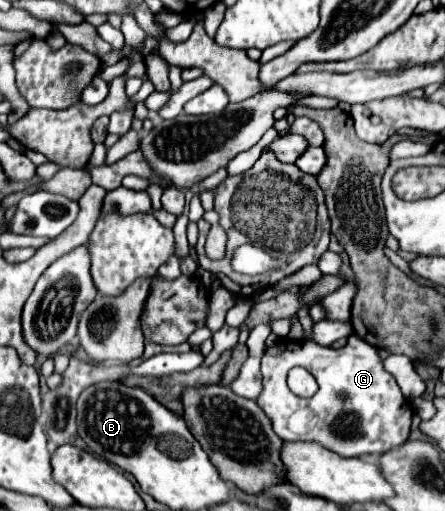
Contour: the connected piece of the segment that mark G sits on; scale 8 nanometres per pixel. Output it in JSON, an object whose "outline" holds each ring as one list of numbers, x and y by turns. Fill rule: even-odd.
{"outline":[[351,334,347,346,343,346,339,350,323,348,319,344,313,344,311,340,295,342,289,338,281,338,275,346,265,350,261,372,263,372,263,392,257,398,257,404,267,414,267,418,273,422,273,430,283,440,317,442,317,444,329,448,331,452,337,452,339,456,351,458,351,456,361,456,361,454,387,452,391,448,401,446,409,438,413,410,411,410,407,398,401,394,401,388,395,382,395,378,383,368,379,350,355,334],[295,366,303,366,315,376,315,380,319,384,319,390,315,396,299,398,289,390,287,372],[339,394,347,394,347,400,341,400]]}

